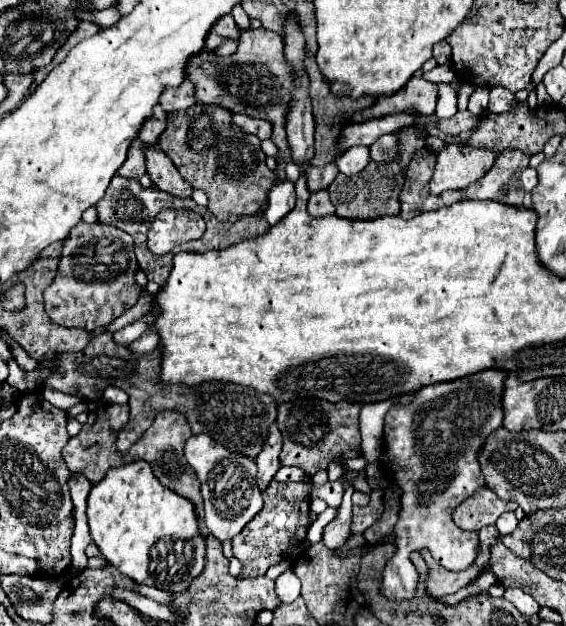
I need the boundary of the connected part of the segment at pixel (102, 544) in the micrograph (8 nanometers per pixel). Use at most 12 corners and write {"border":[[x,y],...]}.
{"border":[[144,460],[88,496],[90,536],[138,584],[206,566],[194,502]]}

